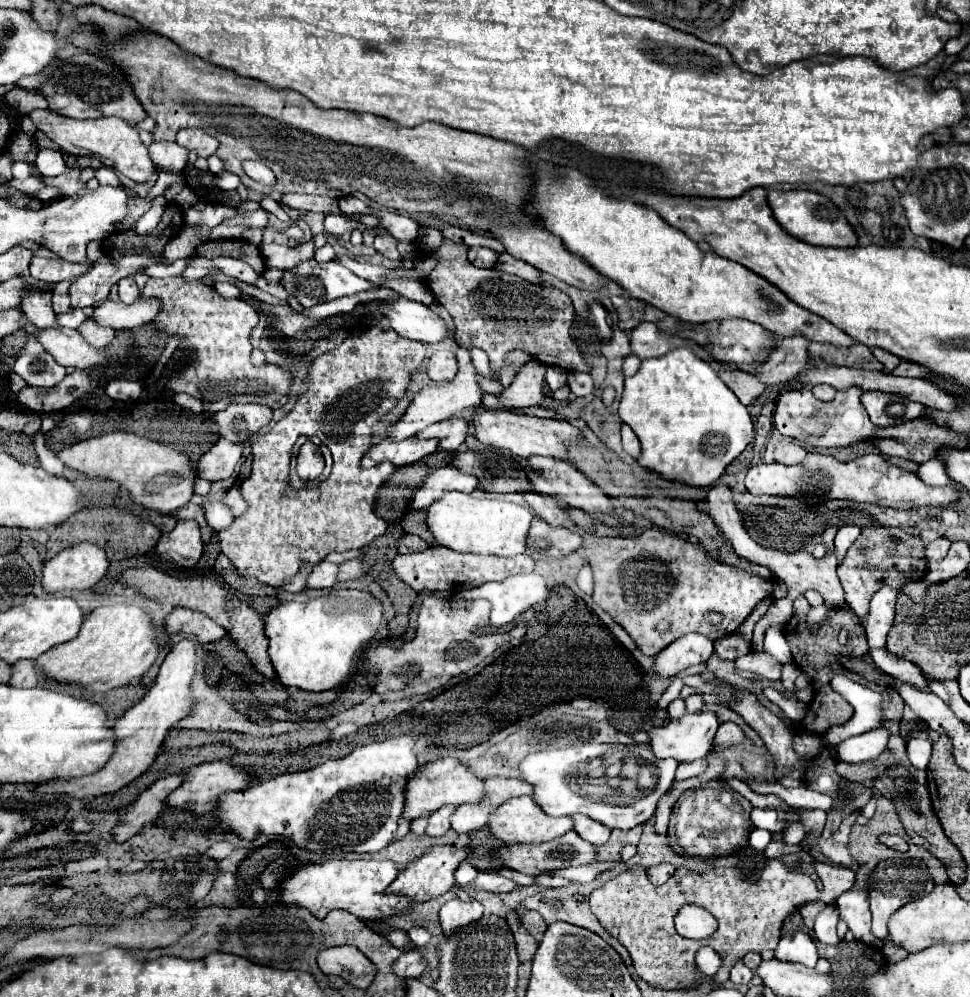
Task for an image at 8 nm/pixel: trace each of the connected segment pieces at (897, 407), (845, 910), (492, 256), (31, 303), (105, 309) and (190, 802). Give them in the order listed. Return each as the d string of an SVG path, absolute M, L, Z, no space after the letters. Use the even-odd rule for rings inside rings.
M863 392L861 404L865 406L871 422L879 428L921 418L927 410L925 406L907 400L905 396L895 396L887 392Z
M849 890L839 896L837 900L839 916L847 922L849 930L855 934L855 940L871 946L881 946L873 934L871 934L871 912L869 912L869 900L867 892L863 890Z
M473 246L469 248L469 262L479 268L491 268L497 262L497 252L493 252L491 248Z
M35 294L35 296L27 296L23 298L21 310L29 316L29 320L33 322L33 326L37 326L39 330L45 328L57 328L57 314L51 308L51 296L49 294Z
M139 296L133 304L125 304L121 300L105 300L95 308L91 318L95 318L101 326L121 330L149 324L157 312L161 312L161 300L147 300L145 296Z
M207 762L207 764L199 764L189 768L189 774L185 774L185 782L181 784L181 788L173 790L167 804L175 806L179 810L189 810L195 814L205 814L205 812L215 812L217 810L217 800L223 792L235 792L235 790L245 790L249 788L249 784L255 778L251 774L247 774L241 766L235 766L231 762Z

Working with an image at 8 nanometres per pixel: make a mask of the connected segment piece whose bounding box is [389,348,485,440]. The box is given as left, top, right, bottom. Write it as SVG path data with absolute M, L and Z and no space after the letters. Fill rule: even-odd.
M459 348L455 352L457 360L459 360L459 372L457 376L451 380L451 382L445 382L445 384L439 384L439 386L429 386L429 388L423 388L411 402L411 406L407 408L405 416L393 426L389 438L395 438L395 440L403 440L403 438L409 438L409 436L415 436L417 432L421 432L423 428L427 428L429 424L435 424L435 422L441 422L445 418L453 418L455 414L461 414L461 410L469 410L469 408L479 408L481 406L481 400L483 400L483 388L481 384L477 382L477 372L475 372L475 366L471 362L471 356L469 356L469 350L463 350Z

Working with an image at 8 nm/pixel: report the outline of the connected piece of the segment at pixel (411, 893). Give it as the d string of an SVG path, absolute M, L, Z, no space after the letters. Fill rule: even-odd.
M433 846L429 848L423 856L415 858L399 876L397 880L389 886L389 894L405 894L409 898L413 898L413 902L425 902L429 898L441 896L445 892L449 892L455 884L455 870L459 868L461 862L465 862L471 854L469 846Z

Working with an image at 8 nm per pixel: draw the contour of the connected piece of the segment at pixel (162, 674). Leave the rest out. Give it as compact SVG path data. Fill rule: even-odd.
M185 638L179 644L173 646L173 650L167 654L167 658L161 664L161 670L157 674L155 684L149 688L149 692L143 696L139 704L135 704L131 710L127 710L113 726L117 734L117 746L113 758L95 774L81 776L81 778L69 778L61 782L47 782L41 784L41 792L65 792L79 800L85 800L89 796L101 796L121 790L123 786L131 784L135 778L139 778L157 758L159 750L163 748L163 740L169 734L169 730L183 720L193 710L193 696L191 696L191 680L197 674L197 654L195 654L195 640Z

